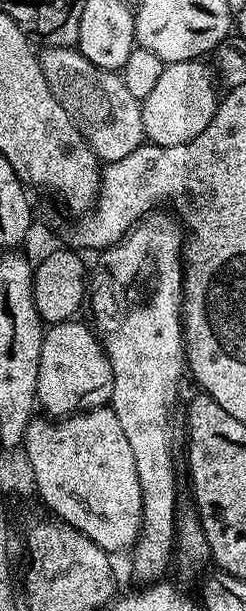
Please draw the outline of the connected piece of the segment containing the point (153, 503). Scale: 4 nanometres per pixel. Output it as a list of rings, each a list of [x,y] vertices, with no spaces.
[[[153,211],[140,218],[127,235],[117,243],[111,245],[109,249],[103,250],[96,261],[96,266],[91,266],[90,280],[86,285],[86,305],[92,308],[92,321],[94,332],[100,338],[101,345],[104,346],[106,355],[110,359],[112,368],[112,400],[110,408],[114,415],[118,415],[118,424],[122,426],[122,431],[126,435],[126,440],[130,442],[130,452],[134,455],[134,467],[138,467],[138,483],[142,487],[142,513],[144,523],[140,527],[140,538],[130,550],[132,556],[132,573],[137,577],[137,582],[151,583],[159,581],[165,576],[164,573],[174,561],[174,550],[176,548],[176,514],[178,512],[178,500],[176,501],[176,469],[172,463],[172,437],[168,434],[168,412],[172,409],[172,400],[176,397],[176,392],[180,389],[180,380],[186,377],[186,358],[184,355],[184,322],[182,320],[182,302],[184,300],[184,270],[182,268],[182,233],[179,228],[175,229],[166,218],[163,212]]]

